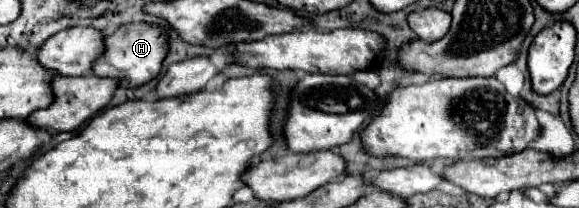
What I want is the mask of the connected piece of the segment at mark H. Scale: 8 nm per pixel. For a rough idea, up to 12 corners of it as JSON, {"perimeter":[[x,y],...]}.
{"perimeter":[[158,23],[122,25],[94,63],[122,87],[152,81],[168,55]]}

